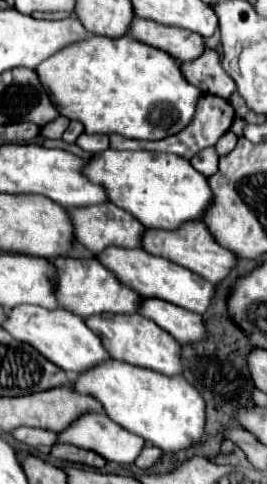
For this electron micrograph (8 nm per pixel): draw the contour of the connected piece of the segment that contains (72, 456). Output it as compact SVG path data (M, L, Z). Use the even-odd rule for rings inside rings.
M55 445L53 451L51 451L53 457L61 459L61 461L71 461L71 463L83 463L83 465L89 465L89 467L105 467L105 459L93 451L87 451L87 449L81 449L81 447L73 447L73 445Z

